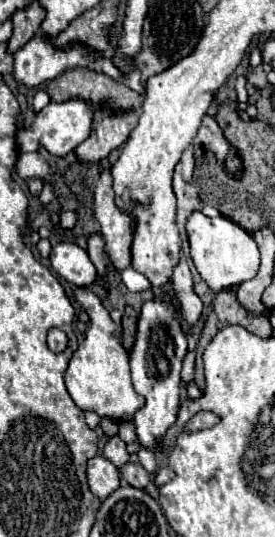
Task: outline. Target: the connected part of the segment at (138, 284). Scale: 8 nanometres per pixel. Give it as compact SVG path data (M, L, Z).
M128 267L128 269L122 271L122 281L124 281L124 285L130 291L146 291L146 289L150 289L150 281L142 273L134 271L132 267Z

